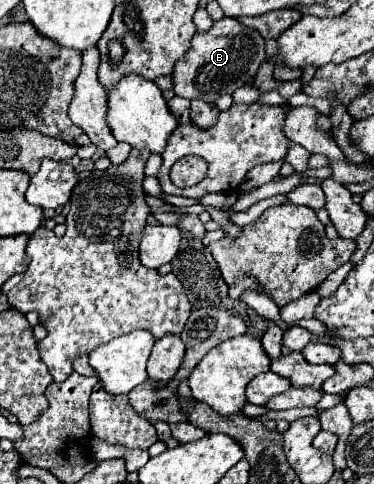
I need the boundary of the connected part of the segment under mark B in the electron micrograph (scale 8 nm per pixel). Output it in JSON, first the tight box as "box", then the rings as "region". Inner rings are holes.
{"box":[175,18,265,102],"region":[[[223,18],[219,22],[213,24],[213,28],[205,34],[195,34],[191,40],[191,50],[187,52],[187,56],[183,56],[183,60],[179,60],[175,64],[175,94],[187,100],[207,100],[207,102],[215,102],[225,90],[237,90],[239,86],[245,86],[247,82],[253,80],[253,74],[257,72],[257,68],[265,62],[265,40],[261,38],[261,34],[253,28],[243,26],[239,20],[235,18]]]}

